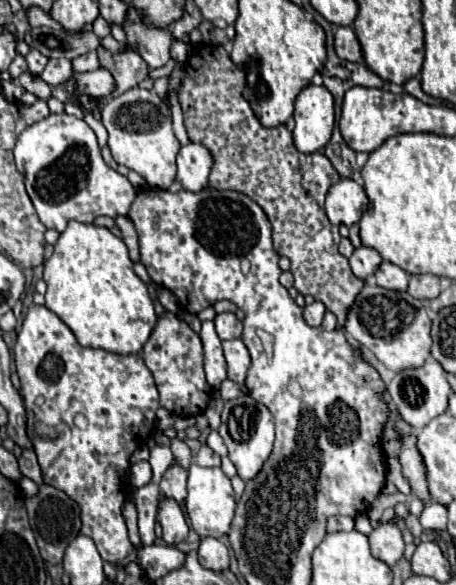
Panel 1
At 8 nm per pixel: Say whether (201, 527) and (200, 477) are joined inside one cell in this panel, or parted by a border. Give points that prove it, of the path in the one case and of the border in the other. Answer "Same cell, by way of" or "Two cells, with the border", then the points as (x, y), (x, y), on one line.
Same cell, by way of (206, 493)

